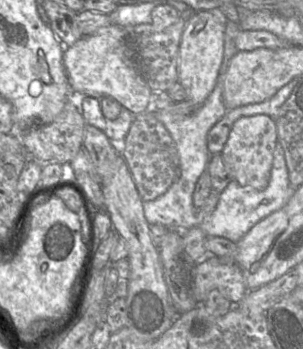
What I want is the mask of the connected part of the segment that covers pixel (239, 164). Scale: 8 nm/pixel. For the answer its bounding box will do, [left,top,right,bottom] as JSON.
[220,114,277,191]

